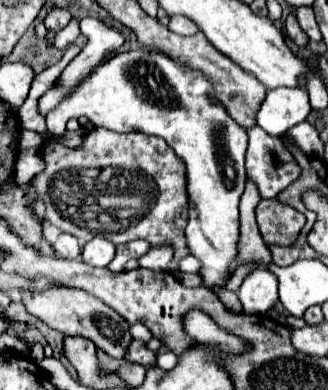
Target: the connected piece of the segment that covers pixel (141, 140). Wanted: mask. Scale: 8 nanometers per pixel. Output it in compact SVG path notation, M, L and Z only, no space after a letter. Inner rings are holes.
M92 129L78 149L68 149L60 145L56 139L48 139L44 143L44 159L46 169L42 175L32 179L36 187L36 195L46 195L46 217L56 225L60 231L74 235L80 243L90 241L96 235L110 237L116 245L128 243L132 239L146 239L152 247L158 245L172 245L174 257L170 261L170 273L180 273L178 263L182 257L190 255L184 229L188 223L188 193L186 193L186 165L174 153L174 149L158 137L150 137L144 133L114 133L110 129ZM120 187L132 187L134 193L126 195L120 193ZM118 193L118 207L102 209L98 197L102 195L116 195Z

